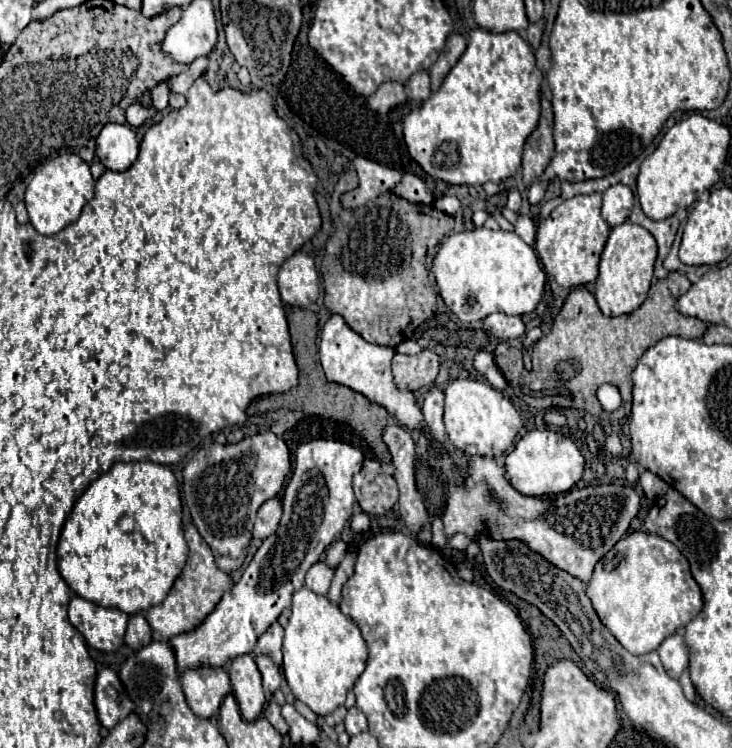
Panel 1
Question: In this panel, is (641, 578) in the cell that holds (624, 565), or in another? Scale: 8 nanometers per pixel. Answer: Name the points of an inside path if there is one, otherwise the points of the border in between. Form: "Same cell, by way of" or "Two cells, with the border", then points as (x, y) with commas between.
Same cell, by way of (632, 570)

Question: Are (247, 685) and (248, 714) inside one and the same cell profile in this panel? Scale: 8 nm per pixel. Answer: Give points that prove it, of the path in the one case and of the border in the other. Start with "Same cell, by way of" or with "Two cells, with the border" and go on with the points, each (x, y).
Same cell, by way of (256, 705)

